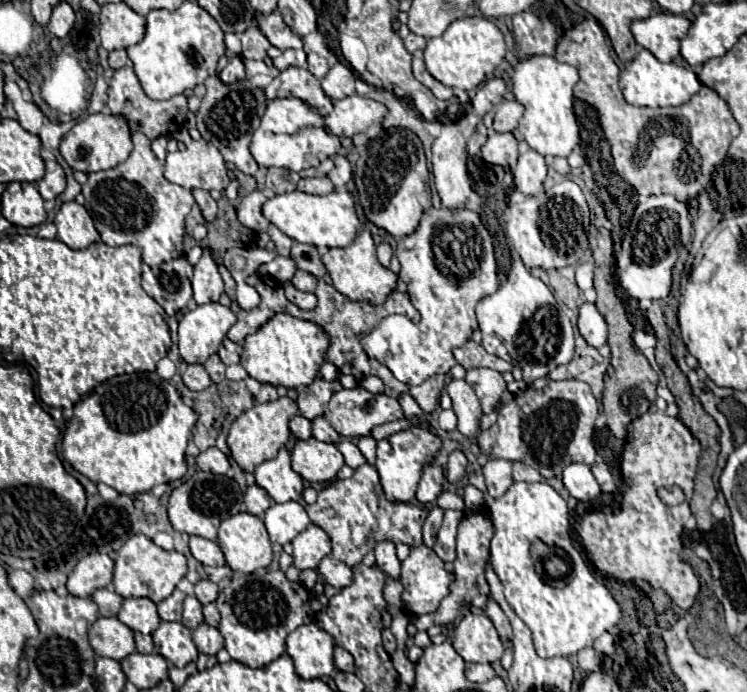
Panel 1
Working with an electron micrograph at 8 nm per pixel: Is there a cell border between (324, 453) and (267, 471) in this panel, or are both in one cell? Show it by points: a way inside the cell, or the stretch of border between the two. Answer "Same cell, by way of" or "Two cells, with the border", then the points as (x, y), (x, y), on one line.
Two cells, with the border (291, 453), (292, 470), (294, 470), (294, 472), (297, 472), (303, 478), (303, 481), (305, 483)

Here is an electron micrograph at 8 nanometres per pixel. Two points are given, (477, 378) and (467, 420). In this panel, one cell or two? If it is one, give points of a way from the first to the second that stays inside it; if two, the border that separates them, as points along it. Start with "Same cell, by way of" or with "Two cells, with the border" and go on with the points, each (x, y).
Two cells, with the border (465, 379), (466, 382), (472, 387), (472, 390), (476, 393), (477, 399), (480, 401), (481, 404), (481, 411), (483, 412), (483, 415)

